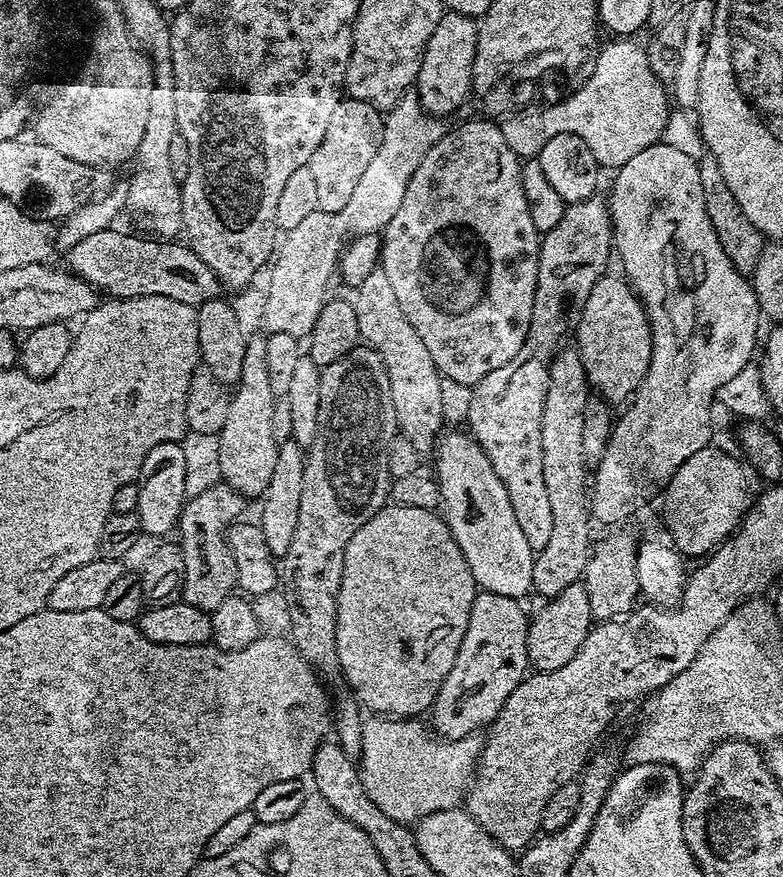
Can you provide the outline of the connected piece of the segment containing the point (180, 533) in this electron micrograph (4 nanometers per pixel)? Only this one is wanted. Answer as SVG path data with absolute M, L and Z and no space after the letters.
M204 495L190 506L179 509L174 539L178 546L178 558L182 562L182 574L178 582L175 603L181 608L197 614L207 614L226 599L230 592L226 558L217 544L216 528L220 508L216 505L215 495Z

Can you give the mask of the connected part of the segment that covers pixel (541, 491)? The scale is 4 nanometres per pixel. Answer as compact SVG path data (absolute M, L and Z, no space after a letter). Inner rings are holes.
M597 194L582 202L567 205L558 226L543 233L538 258L538 282L534 290L534 310L526 342L522 342L522 350L518 350L518 354L514 354L506 366L490 370L486 378L478 381L471 389L472 397L468 400L467 431L476 439L478 446L482 446L486 458L490 458L490 466L494 466L494 474L498 474L502 486L506 488L510 506L514 506L514 515L518 518L518 526L522 526L522 534L526 534L526 542L530 542L533 553L542 551L546 546L554 523L546 494L546 482L542 478L542 406L546 402L548 368L558 349L565 343L564 335L567 332L569 335L582 306L586 306L586 298L590 298L594 282L598 282L609 271L608 255L611 257L614 252L610 204L602 196Z

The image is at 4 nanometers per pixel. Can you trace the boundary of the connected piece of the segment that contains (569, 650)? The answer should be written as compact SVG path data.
M572 583L561 594L551 597L536 616L529 621L527 656L529 665L537 672L558 670L578 652L592 625L592 611L583 583Z

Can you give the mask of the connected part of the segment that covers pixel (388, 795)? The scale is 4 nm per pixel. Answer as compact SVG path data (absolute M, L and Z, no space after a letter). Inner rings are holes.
M397 718L387 722L369 723L364 729L364 750L370 754L370 768L372 764L371 795L381 805L388 804L386 815L389 820L396 820L405 826L422 819L423 816L429 816L438 810L455 808L461 803L482 747L479 735L473 734L461 740L442 740L430 731L427 723L419 724L420 722L416 718Z

